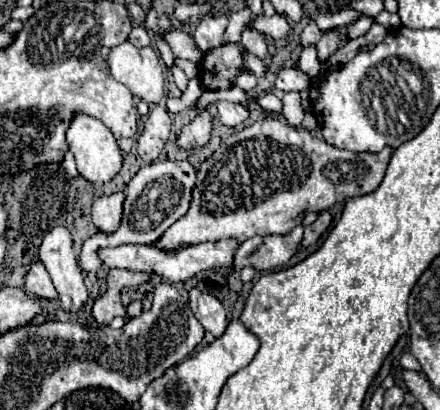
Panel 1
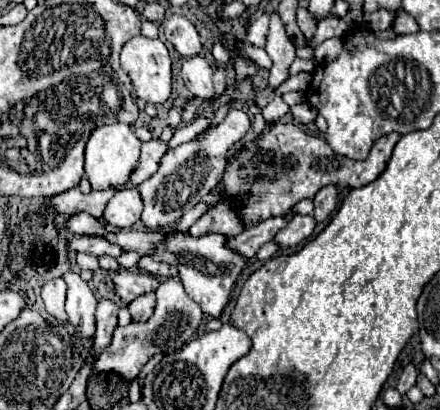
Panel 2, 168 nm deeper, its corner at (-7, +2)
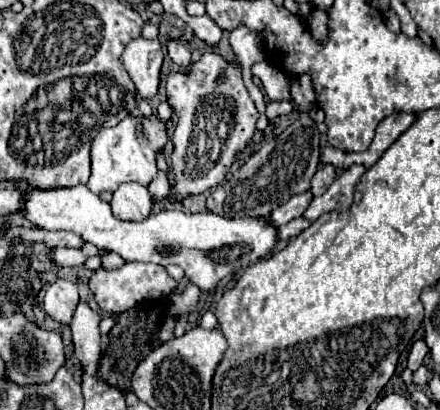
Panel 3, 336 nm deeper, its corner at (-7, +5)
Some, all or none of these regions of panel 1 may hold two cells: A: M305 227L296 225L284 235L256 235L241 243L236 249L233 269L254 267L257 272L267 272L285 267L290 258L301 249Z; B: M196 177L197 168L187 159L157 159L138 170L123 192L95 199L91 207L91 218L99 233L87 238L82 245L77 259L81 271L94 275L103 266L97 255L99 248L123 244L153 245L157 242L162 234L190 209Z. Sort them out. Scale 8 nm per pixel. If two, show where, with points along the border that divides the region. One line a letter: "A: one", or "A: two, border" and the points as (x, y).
A: one
B: two, border (123, 192), (124, 200), (119, 226), (109, 233), (99, 233)

